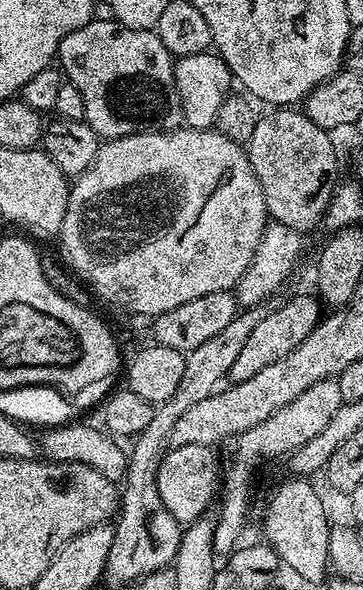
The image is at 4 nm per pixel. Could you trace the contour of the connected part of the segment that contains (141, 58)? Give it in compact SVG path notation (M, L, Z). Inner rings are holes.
M94 17L86 25L82 25L82 29L74 29L70 33L66 33L66 37L62 37L60 49L58 52L58 66L67 82L74 85L74 89L78 89L78 93L82 93L82 105L84 106L84 122L90 125L90 129L94 129L94 133L100 136L101 140L121 139L127 135L137 135L139 131L174 131L184 123L184 114L182 113L182 105L178 101L178 89L174 85L174 62L173 55L168 52L166 45L162 45L162 41L157 37L155 30L147 31L146 29L130 29L126 25L116 22L111 17Z

